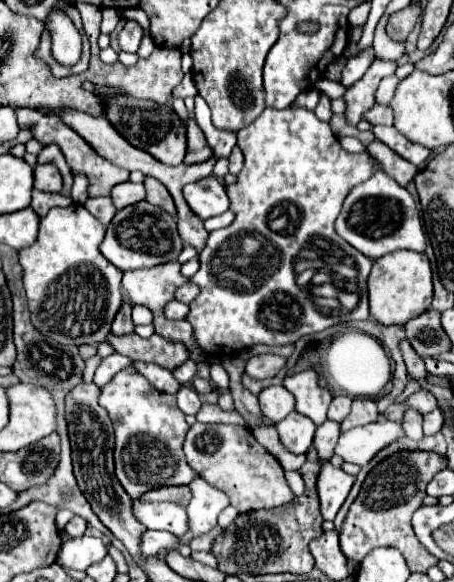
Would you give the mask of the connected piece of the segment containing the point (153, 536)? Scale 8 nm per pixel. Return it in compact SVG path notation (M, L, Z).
M145 531L141 547L143 547L143 555L157 555L163 549L175 549L185 557L191 555L191 547L183 545L175 535L167 531Z

